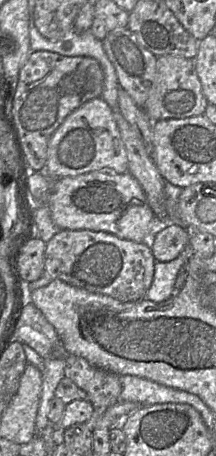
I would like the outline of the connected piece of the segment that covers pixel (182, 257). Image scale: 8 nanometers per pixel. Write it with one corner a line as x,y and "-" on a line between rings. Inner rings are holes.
188,244
177,258
169,262
156,261
152,283
145,294
145,299
162,302
171,298
176,293
174,287
176,277
192,255
192,249

